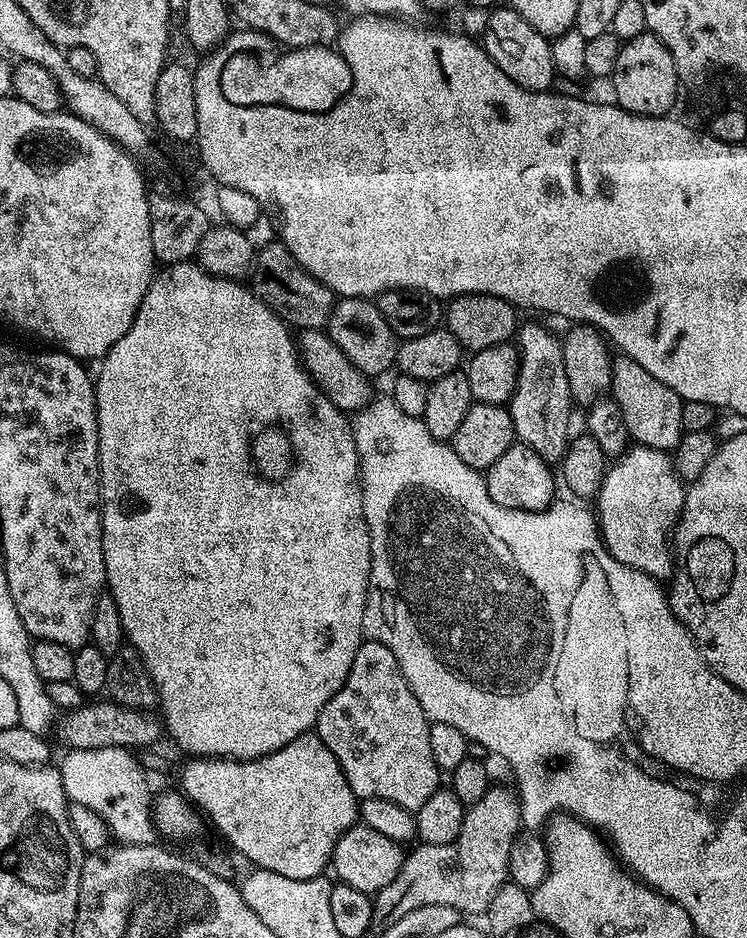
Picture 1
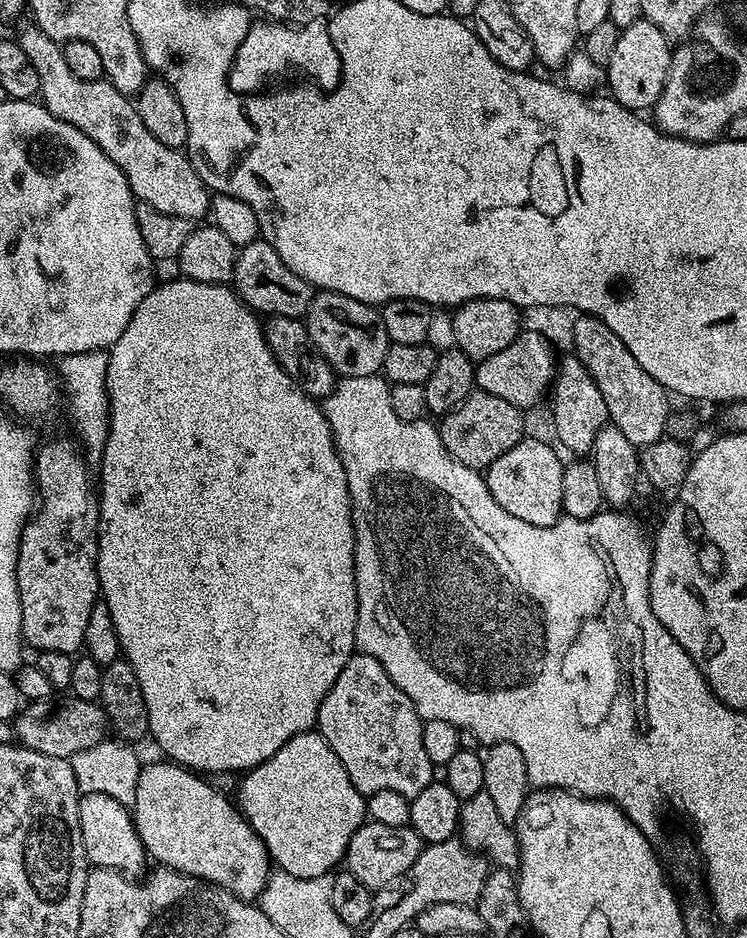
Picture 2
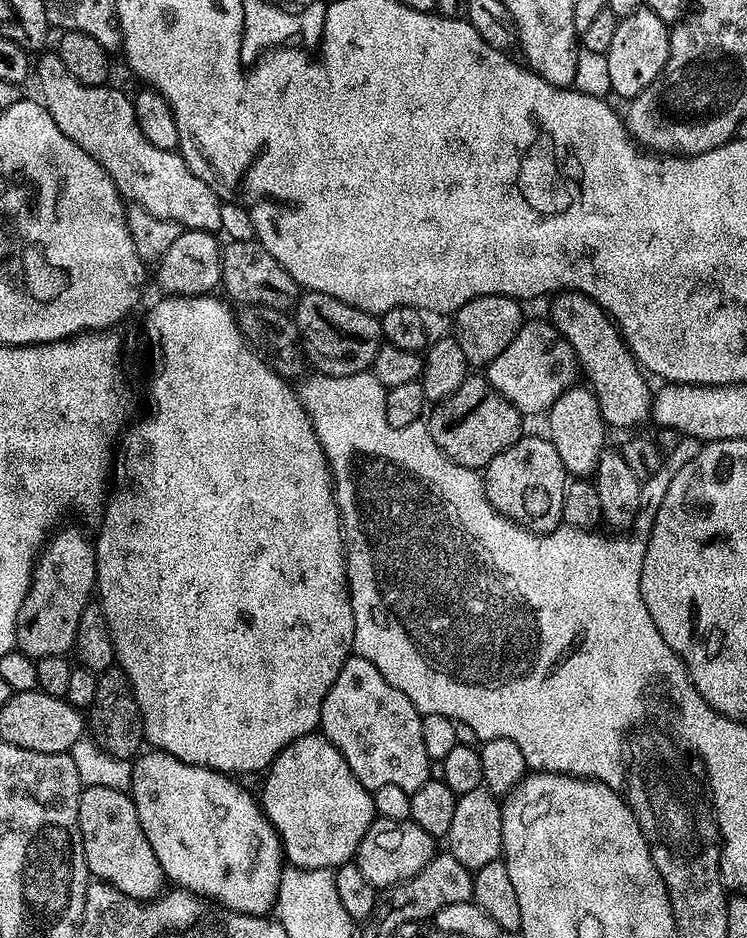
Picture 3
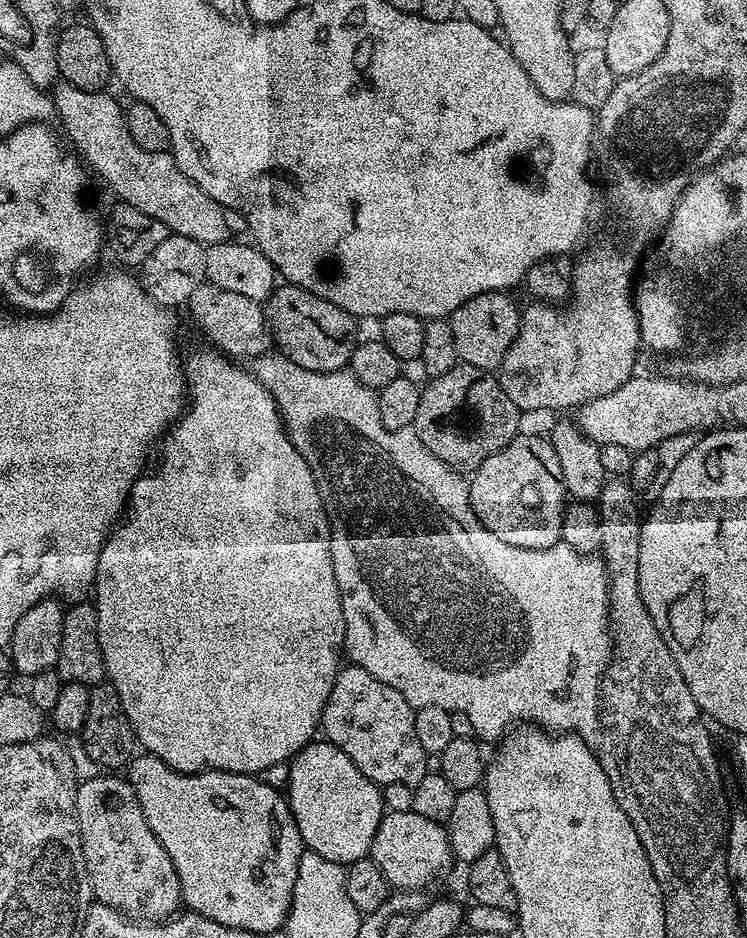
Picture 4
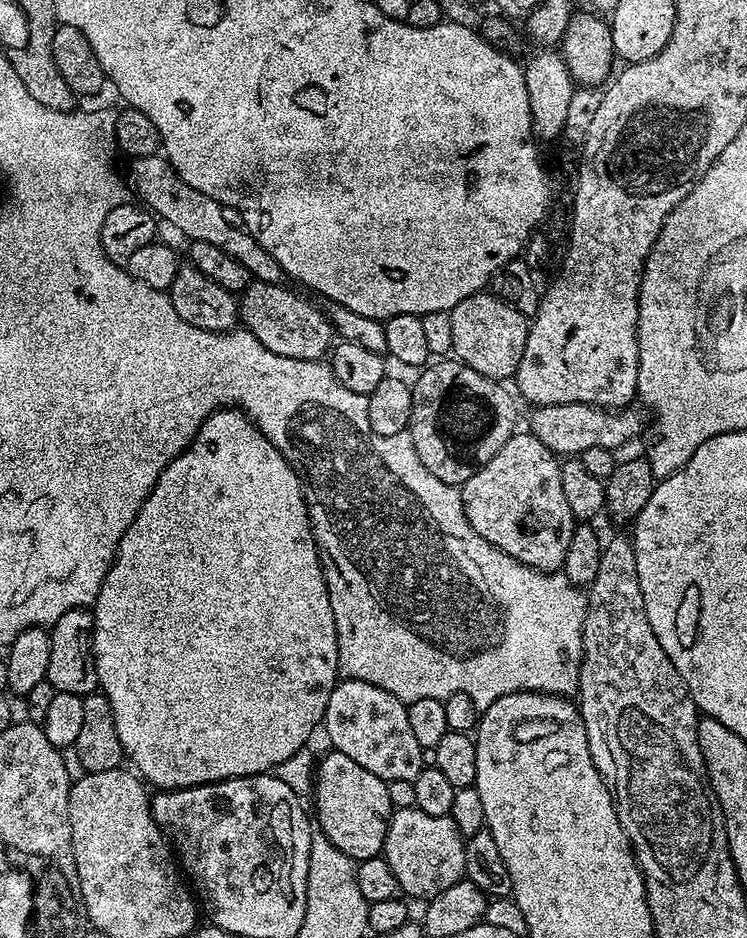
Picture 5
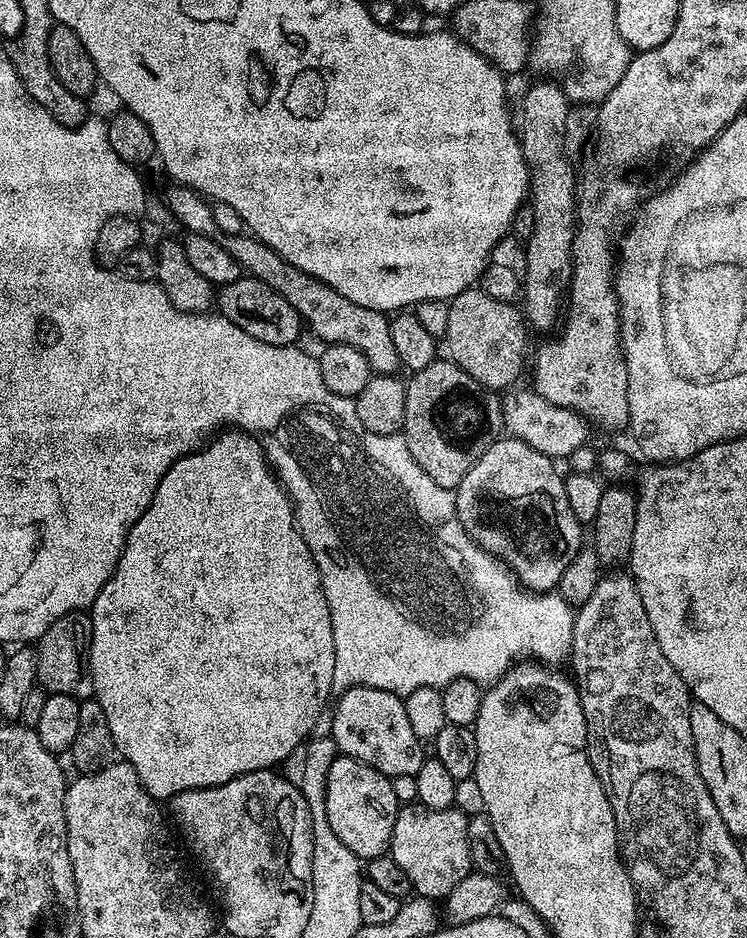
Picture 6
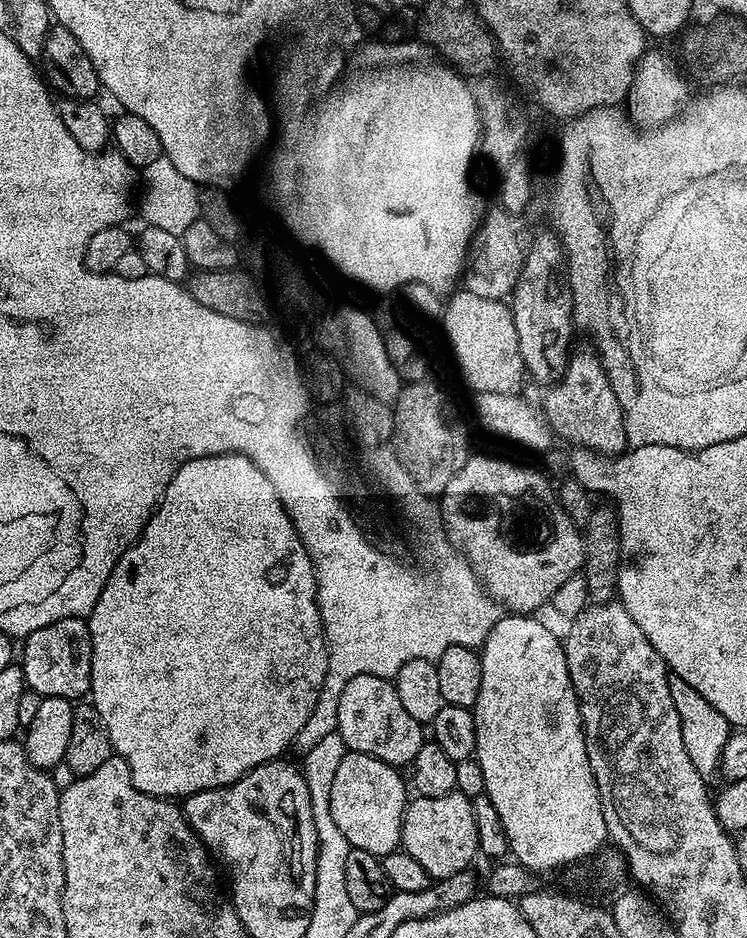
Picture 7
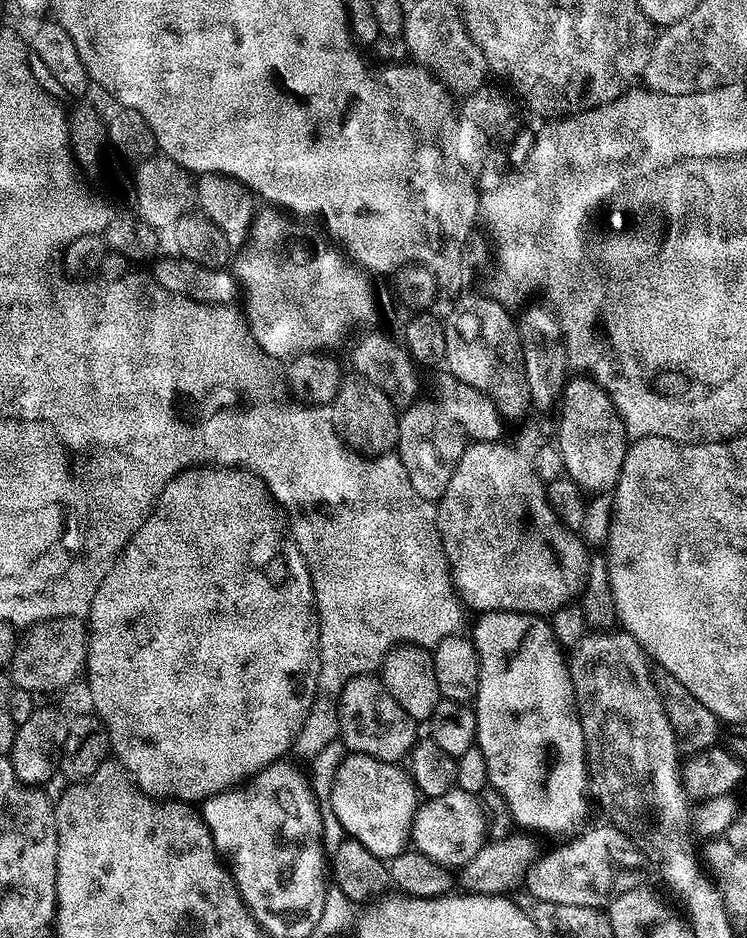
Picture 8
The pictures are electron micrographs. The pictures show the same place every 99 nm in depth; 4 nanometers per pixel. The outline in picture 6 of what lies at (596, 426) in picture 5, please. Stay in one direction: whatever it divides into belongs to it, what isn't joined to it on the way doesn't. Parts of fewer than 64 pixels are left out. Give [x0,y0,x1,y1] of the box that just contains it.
[502,387,590,458]

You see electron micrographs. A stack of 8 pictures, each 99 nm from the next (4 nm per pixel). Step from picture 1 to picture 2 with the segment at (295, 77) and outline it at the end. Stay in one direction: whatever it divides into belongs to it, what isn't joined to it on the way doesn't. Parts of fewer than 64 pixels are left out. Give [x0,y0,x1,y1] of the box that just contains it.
[228,17,341,95]

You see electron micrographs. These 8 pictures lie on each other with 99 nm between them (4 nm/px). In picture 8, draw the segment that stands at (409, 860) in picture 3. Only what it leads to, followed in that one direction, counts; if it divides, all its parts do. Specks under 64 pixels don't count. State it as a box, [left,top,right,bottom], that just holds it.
[411,786,489,870]

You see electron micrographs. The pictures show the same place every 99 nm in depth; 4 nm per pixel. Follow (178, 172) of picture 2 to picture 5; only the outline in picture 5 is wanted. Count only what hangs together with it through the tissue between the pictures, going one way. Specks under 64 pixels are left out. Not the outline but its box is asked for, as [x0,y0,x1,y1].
[130,154,285,284]

